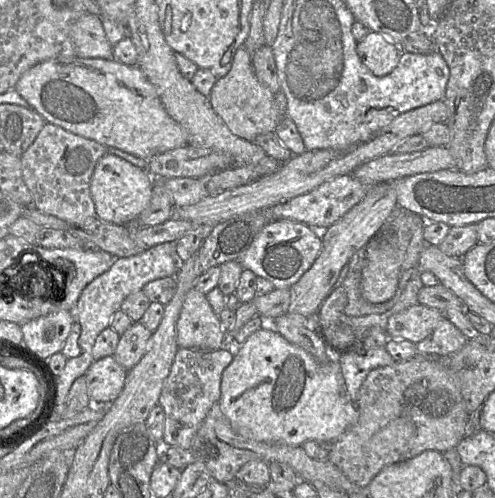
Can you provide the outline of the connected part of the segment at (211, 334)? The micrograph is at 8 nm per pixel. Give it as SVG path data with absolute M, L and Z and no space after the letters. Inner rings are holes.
M192 288L185 296L176 323L179 348L216 350L226 345L226 333L204 294Z

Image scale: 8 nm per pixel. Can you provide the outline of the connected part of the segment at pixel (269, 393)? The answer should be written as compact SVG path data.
M269 324L252 333L239 347L232 345L231 340L230 351L233 360L222 372L218 403L222 413L242 436L290 446L301 446L308 440L330 445L357 421L359 413L346 390L339 361L319 363L305 350L289 343Z

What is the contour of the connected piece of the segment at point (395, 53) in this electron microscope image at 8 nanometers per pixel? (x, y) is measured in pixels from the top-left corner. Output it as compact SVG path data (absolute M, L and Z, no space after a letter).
M370 31L357 42L356 51L366 68L375 76L386 76L399 63L401 50L383 34Z

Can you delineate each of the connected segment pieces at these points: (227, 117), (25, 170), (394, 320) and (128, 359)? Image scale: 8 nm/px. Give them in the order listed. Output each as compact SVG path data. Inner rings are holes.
M243 46L235 51L229 72L215 82L209 101L231 133L250 142L260 134L276 132L282 118L276 105L275 94L257 79L251 56Z
M46 122L20 157L23 180L33 197L33 206L67 222L91 221L96 212L90 181L97 162L107 153L106 146Z
M423 304L413 305L392 315L387 324L389 338L404 339L417 345L429 336L445 314Z
M140 321L133 322L120 335L119 342L113 354L115 360L126 370L133 368L146 353L151 336L152 332Z

